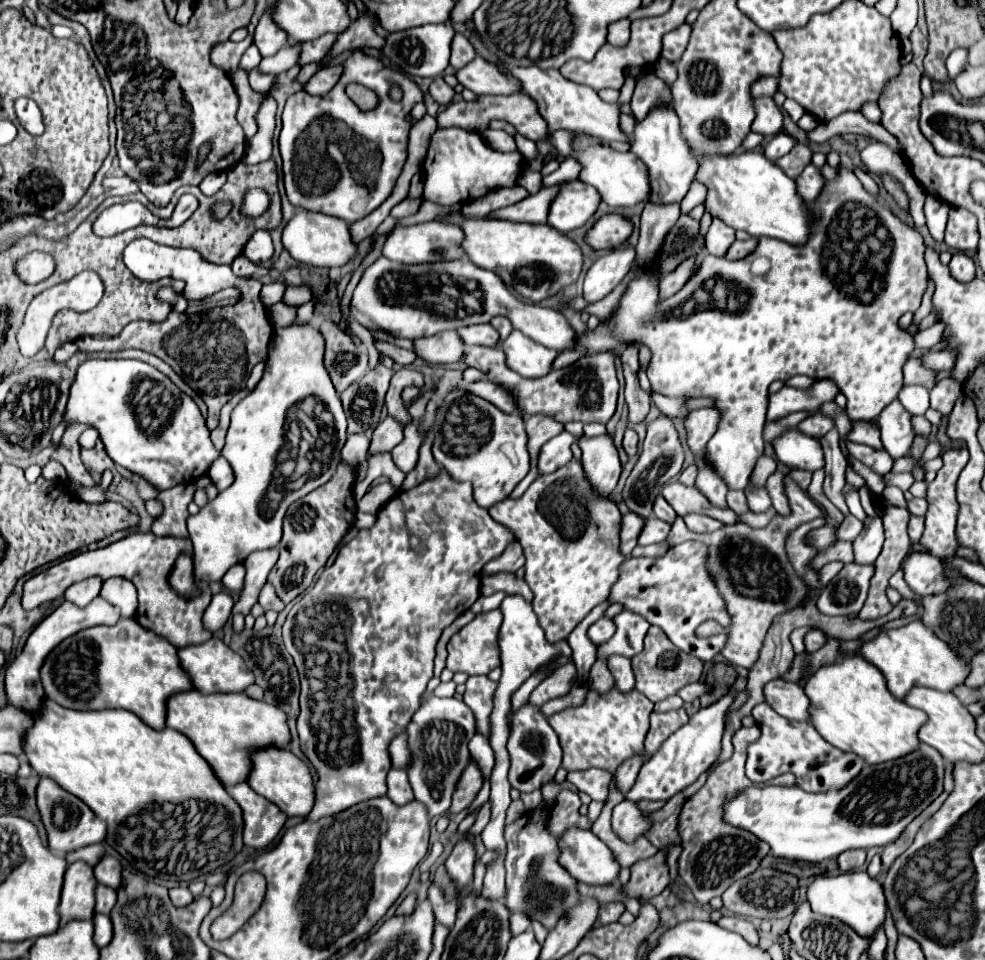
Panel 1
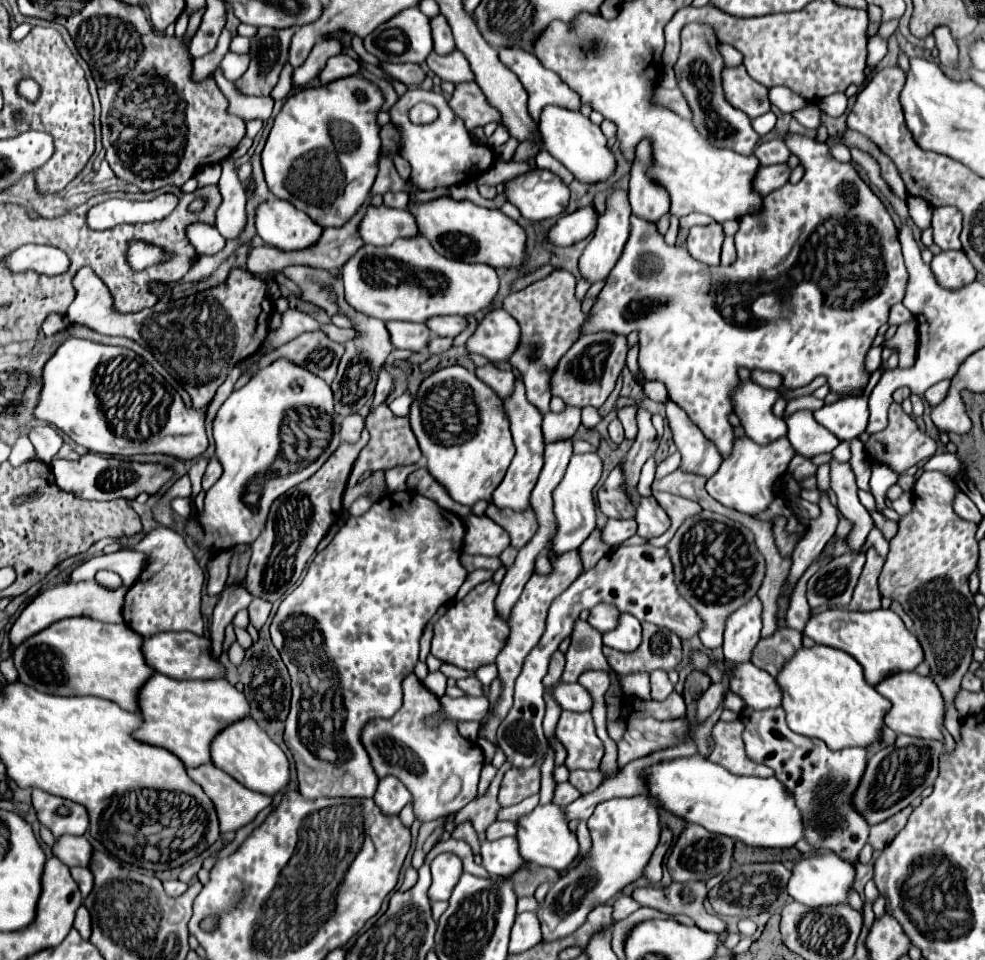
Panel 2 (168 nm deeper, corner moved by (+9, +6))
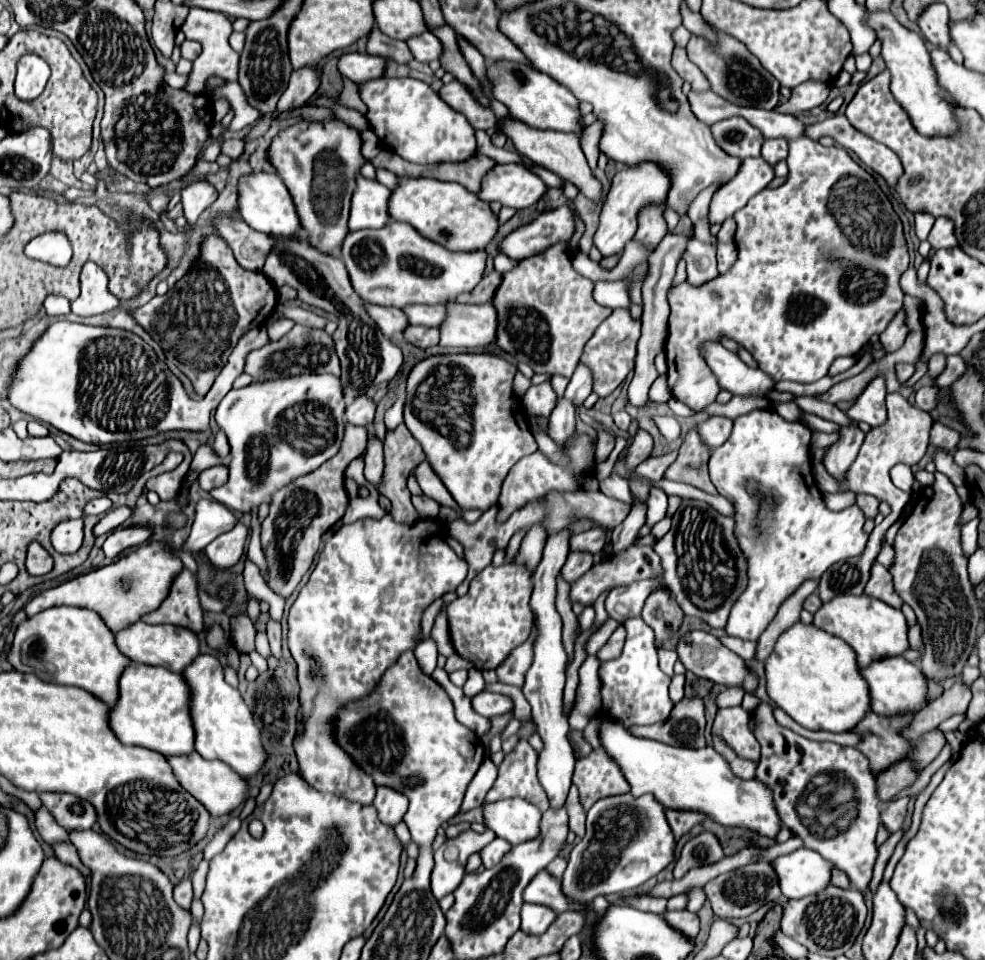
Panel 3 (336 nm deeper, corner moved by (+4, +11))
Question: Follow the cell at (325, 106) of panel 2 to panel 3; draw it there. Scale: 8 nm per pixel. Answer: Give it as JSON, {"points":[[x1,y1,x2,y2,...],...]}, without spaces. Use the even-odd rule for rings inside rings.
{"points":[[338,117,326,121,304,119,282,129,272,139,266,155,288,187,312,245,322,253,332,253,348,235,350,201,356,191,360,167,366,163,362,157,360,131]]}

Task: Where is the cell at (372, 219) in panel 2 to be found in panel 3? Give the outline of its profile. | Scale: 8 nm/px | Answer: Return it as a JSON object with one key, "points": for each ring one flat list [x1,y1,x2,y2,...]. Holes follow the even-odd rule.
{"points":[[358,177,358,189,354,191,350,209,350,223,348,223,350,231,384,227,390,217,388,201,390,201,390,189,386,189,378,181]]}

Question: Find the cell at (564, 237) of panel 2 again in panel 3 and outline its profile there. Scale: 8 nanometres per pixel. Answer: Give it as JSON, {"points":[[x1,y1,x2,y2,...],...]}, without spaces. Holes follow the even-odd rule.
{"points":[[558,207,554,211,542,213,530,225,524,225,510,233,506,239,498,241,500,251,514,259,532,257,542,253,554,243,570,243,576,233,576,213,570,207]]}

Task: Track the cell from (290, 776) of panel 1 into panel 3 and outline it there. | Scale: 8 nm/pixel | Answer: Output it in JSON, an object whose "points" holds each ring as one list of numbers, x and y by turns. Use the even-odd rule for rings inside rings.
{"points":[[216,653,198,655,182,675,192,689,196,751,204,759,220,759,228,763,242,777,254,777,260,773,260,769,264,769,264,761,268,761,268,753,264,753,264,743,260,741,260,727,256,725,252,711,246,707,240,691,224,681,222,663,218,661]]}

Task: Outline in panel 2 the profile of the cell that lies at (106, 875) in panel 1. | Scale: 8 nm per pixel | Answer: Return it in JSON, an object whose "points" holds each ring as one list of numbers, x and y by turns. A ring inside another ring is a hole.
{"points":[[63,834,61,838,55,838,53,854,67,866,89,866,91,858,91,844,85,840,85,836,69,836]]}

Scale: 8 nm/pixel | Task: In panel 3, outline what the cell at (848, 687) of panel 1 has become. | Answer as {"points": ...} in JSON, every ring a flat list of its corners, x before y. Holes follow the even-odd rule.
{"points":[[798,621,784,631,764,663,770,699,810,731,848,733,872,711,868,683,860,673,854,649,814,625,802,625]]}

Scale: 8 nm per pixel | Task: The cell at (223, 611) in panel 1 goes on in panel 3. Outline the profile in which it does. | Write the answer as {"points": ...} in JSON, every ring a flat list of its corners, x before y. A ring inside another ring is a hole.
{"points":[[238,523,232,531,222,533,220,537,216,537,204,551,210,559,210,563,216,569,230,569,238,563,238,559,244,553,244,543,248,537,248,527,244,527,242,523]]}

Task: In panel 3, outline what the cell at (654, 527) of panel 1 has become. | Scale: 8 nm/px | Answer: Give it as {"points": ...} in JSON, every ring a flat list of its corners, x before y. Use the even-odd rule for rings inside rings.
{"points":[[594,527,590,531,578,533,576,537,570,539,570,549,576,551,588,551,588,553,600,553,604,549,604,541,606,541,606,531,604,527]]}

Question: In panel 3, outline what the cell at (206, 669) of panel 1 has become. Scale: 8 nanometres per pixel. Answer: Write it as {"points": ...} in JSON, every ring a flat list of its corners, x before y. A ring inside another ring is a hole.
{"points":[[136,621,134,625,116,633,116,645,134,663,160,665,174,673,182,673,200,655,200,639,190,629,176,625,148,625,144,621]]}

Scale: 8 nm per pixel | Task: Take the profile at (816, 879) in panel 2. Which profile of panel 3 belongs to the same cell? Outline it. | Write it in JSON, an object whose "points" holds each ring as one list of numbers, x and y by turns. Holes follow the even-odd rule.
{"points":[[806,847,774,859,772,865,780,877,782,895,788,899,802,899,820,893,820,889,830,885,832,871,836,867,832,861]]}

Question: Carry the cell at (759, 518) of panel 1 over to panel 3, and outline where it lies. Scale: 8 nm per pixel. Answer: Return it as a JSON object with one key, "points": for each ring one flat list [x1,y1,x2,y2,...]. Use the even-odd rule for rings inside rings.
{"points":[[692,429,684,437,678,459,668,467,664,477,670,481,688,483,688,485,692,485,704,493,716,495,716,489,708,477,708,457,710,457,708,447,702,445,698,433]]}

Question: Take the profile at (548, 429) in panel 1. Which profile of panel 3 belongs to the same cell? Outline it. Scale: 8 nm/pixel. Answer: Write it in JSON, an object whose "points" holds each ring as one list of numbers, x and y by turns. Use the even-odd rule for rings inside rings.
{"points":[[562,243,552,245,550,249,524,259,514,271,506,273,494,295,494,305,498,309,496,345,510,353,516,361,530,359,528,365,534,369,534,373,544,373,550,377,572,377,584,343,592,337,598,325,612,313,608,307,602,307,592,299,592,281,578,275,572,269,570,253,564,251]]}

